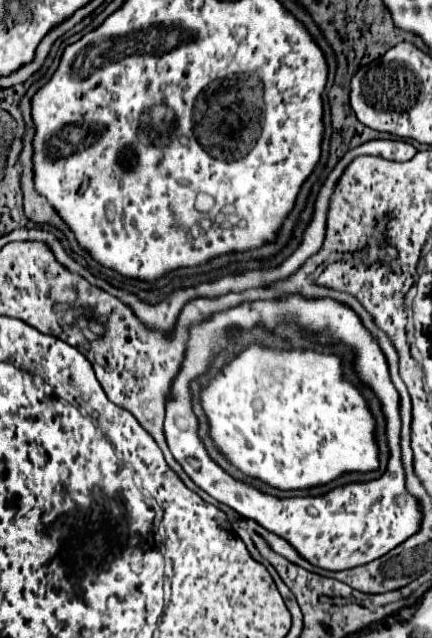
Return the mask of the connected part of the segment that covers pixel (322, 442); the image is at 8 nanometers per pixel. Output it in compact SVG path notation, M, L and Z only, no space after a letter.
M251 345L247 351L243 351L229 367L223 369L223 377L217 377L209 383L209 387L203 389L203 409L205 415L209 419L211 425L211 437L215 441L215 445L233 461L233 465L237 469L241 469L245 475L251 477L259 477L261 481L289 491L289 489L305 489L305 487L315 487L315 485L323 485L333 481L335 477L339 477L345 471L371 471L379 467L379 449L373 437L375 431L375 419L367 409L367 403L363 399L363 395L341 377L341 359L335 355L323 355L317 351L291 351L291 353L279 353L279 351L271 351L271 349L261 349L259 345Z

